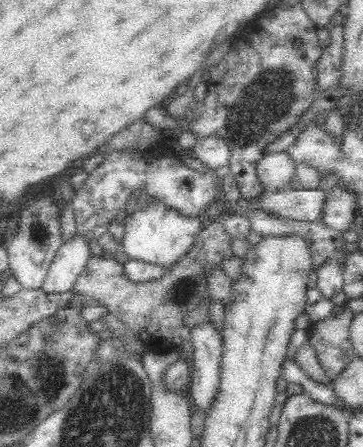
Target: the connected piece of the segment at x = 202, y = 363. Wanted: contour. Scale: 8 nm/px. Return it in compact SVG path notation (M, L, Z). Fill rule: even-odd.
M212 321L189 327L190 341L194 345L191 378L187 394L194 408L206 411L216 395L218 370L223 345L220 333Z

